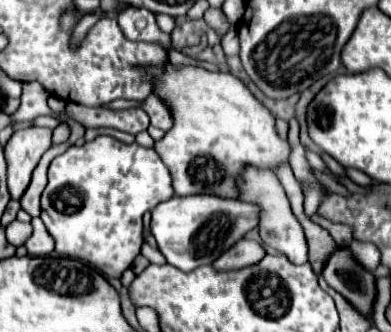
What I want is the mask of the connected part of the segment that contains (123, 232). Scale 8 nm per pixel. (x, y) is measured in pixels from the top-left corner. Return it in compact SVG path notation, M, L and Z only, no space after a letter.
M99 135L81 147L69 147L63 155L57 155L51 161L49 183L41 195L41 219L55 239L54 252L57 257L78 259L107 277L121 277L141 253L143 215L171 197L171 175L155 149L145 149L137 143L125 145L109 135Z

